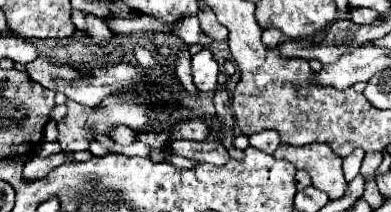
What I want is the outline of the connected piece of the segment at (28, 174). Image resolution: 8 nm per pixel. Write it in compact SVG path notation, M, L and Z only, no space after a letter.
M63 151L57 153L57 155L45 157L45 159L39 157L39 155L35 155L35 159L31 159L31 161L25 163L25 167L23 167L23 177L25 177L25 181L35 181L35 179L39 179L39 177L49 175L49 171L51 171L53 167L61 165L61 163L65 163L65 153L63 153Z

